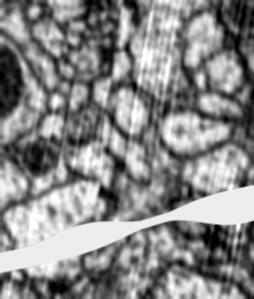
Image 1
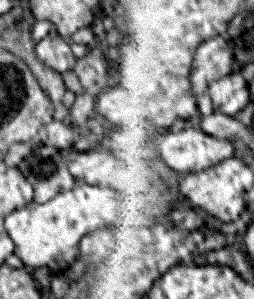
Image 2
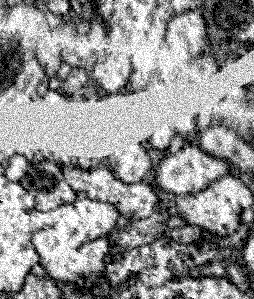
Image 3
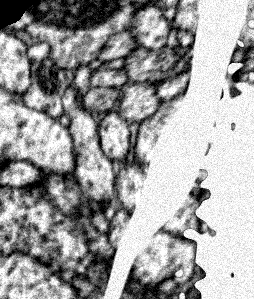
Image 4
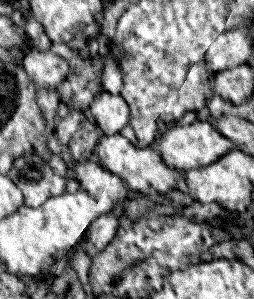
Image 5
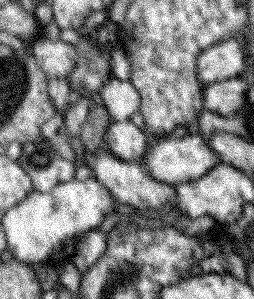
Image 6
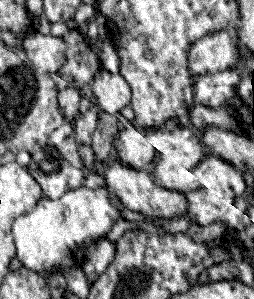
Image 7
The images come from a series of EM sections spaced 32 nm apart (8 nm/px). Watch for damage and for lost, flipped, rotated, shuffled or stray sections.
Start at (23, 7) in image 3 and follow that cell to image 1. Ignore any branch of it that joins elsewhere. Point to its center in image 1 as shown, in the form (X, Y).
(50, 34)

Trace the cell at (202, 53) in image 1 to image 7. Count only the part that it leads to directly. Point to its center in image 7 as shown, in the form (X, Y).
(215, 52)

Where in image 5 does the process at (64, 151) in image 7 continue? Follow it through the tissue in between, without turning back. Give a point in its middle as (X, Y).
(142, 168)

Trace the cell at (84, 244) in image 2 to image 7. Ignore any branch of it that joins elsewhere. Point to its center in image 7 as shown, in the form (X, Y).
(101, 256)

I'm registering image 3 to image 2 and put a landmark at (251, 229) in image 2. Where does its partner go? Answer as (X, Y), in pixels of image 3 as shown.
(248, 243)

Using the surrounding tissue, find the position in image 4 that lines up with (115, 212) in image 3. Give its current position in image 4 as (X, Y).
(74, 162)

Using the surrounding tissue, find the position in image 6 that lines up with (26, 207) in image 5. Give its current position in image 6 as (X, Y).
(36, 193)

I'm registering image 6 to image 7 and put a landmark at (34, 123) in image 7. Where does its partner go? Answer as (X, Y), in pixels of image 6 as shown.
(24, 116)

